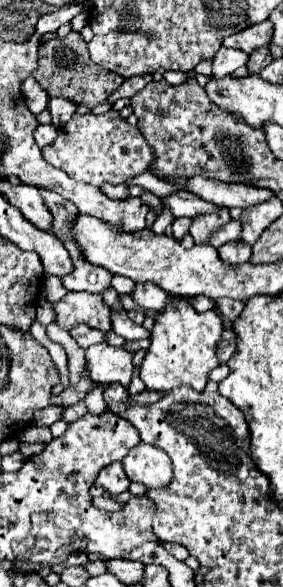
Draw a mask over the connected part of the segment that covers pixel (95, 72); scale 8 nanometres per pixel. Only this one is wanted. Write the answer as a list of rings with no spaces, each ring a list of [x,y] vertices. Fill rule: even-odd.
[[[71,32],[65,38],[53,38],[39,46],[39,68],[33,72],[33,78],[45,88],[49,98],[67,98],[73,104],[87,108],[103,104],[107,96],[117,90],[125,80],[123,76],[117,76],[115,72],[93,64],[87,52],[87,44],[77,32]]]

